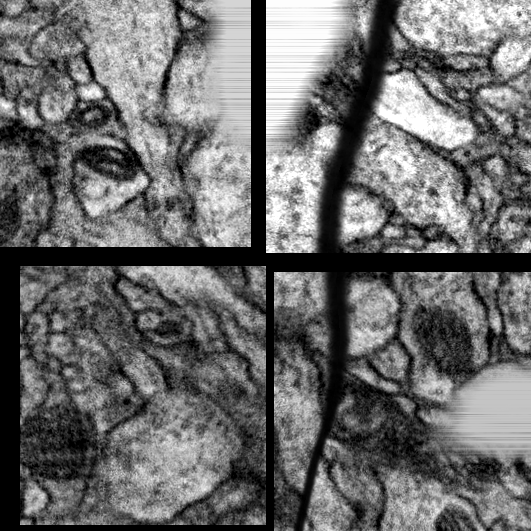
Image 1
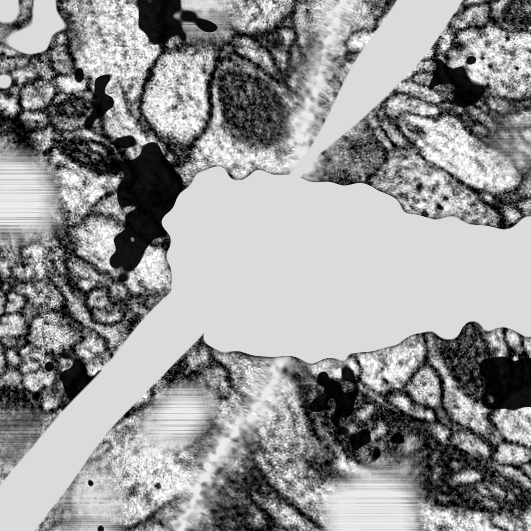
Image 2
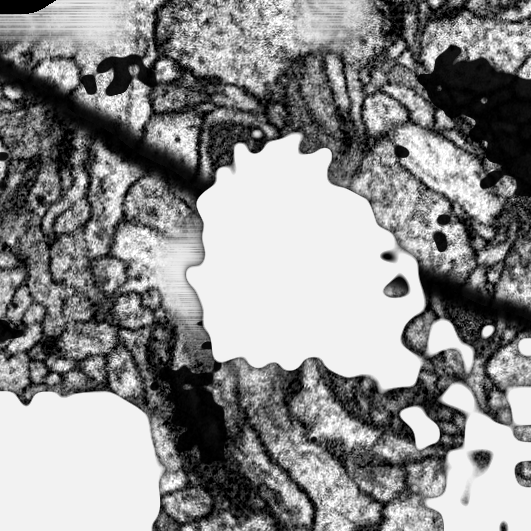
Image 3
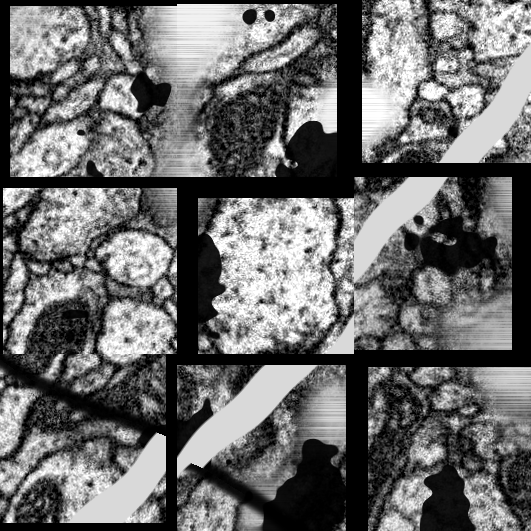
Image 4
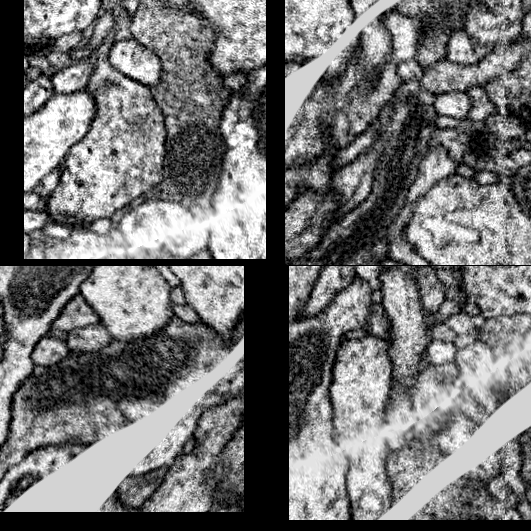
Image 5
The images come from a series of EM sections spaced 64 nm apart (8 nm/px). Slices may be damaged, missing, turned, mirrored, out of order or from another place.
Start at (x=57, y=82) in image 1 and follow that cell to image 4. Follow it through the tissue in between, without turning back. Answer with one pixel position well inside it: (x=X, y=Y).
(x=467, y=101)

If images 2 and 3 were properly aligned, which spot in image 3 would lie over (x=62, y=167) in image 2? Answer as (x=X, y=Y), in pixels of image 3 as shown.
(x=98, y=157)

